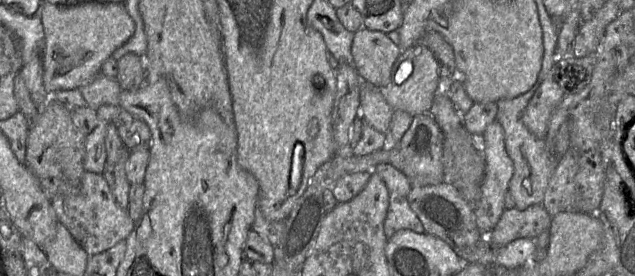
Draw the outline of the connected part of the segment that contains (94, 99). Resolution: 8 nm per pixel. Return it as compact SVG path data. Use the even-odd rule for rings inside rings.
M99 73L90 83L78 88L80 89L86 105L97 110L104 104L119 104L119 95L122 91L116 78L108 78Z

